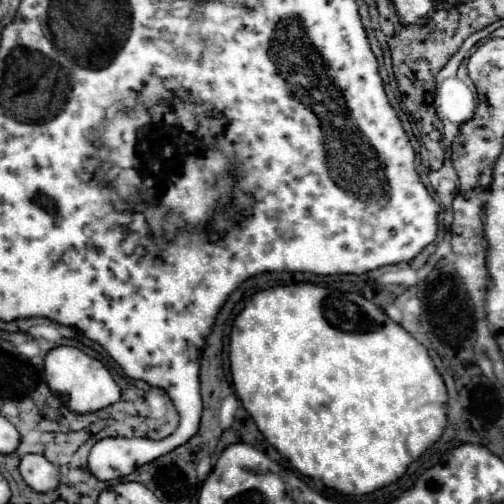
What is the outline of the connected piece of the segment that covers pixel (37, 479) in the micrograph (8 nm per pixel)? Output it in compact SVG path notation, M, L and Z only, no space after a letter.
M24 455L20 461L24 481L38 493L54 491L60 485L60 471L44 455Z

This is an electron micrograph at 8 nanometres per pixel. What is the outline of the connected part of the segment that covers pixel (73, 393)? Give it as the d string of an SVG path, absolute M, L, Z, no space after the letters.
M54 347L44 357L44 373L50 391L62 399L62 403L74 413L94 413L114 405L120 399L120 387L106 371L106 367L74 347Z

